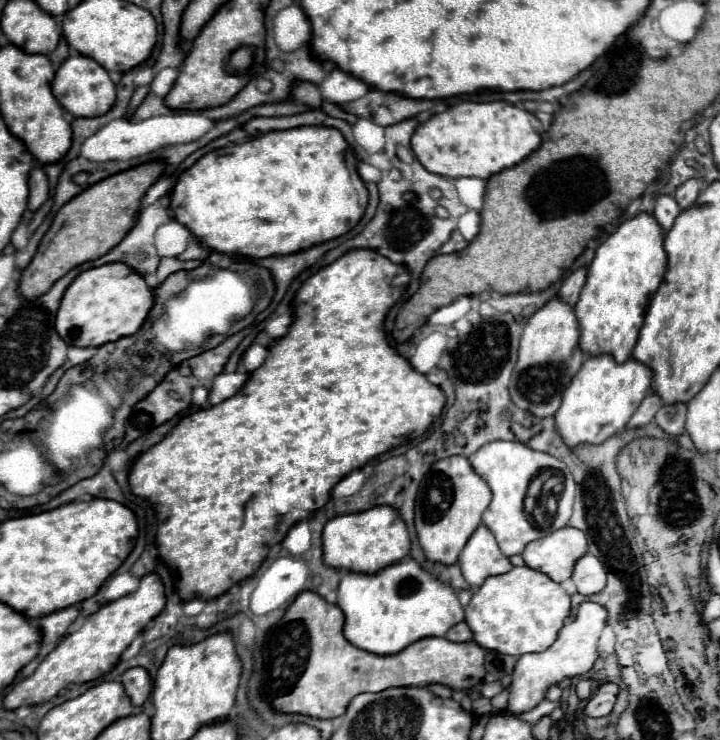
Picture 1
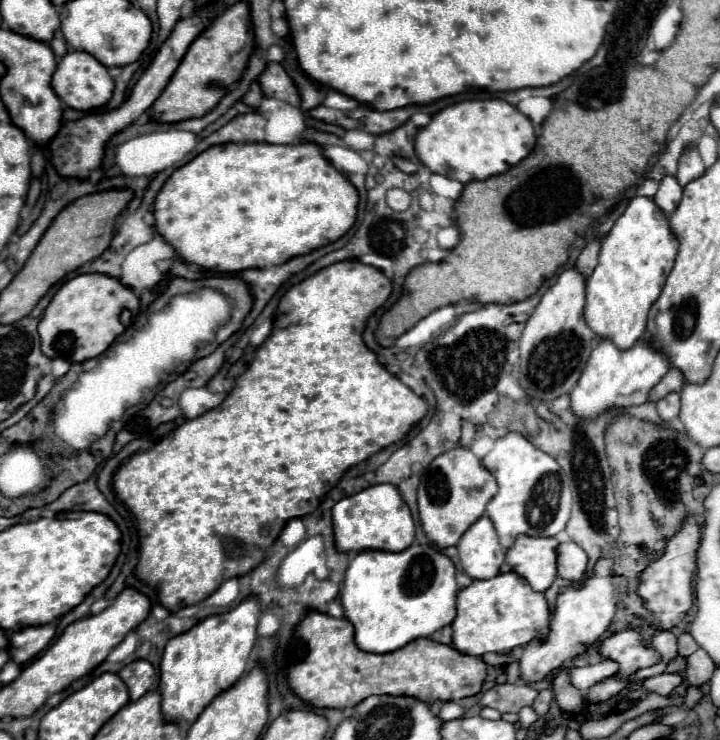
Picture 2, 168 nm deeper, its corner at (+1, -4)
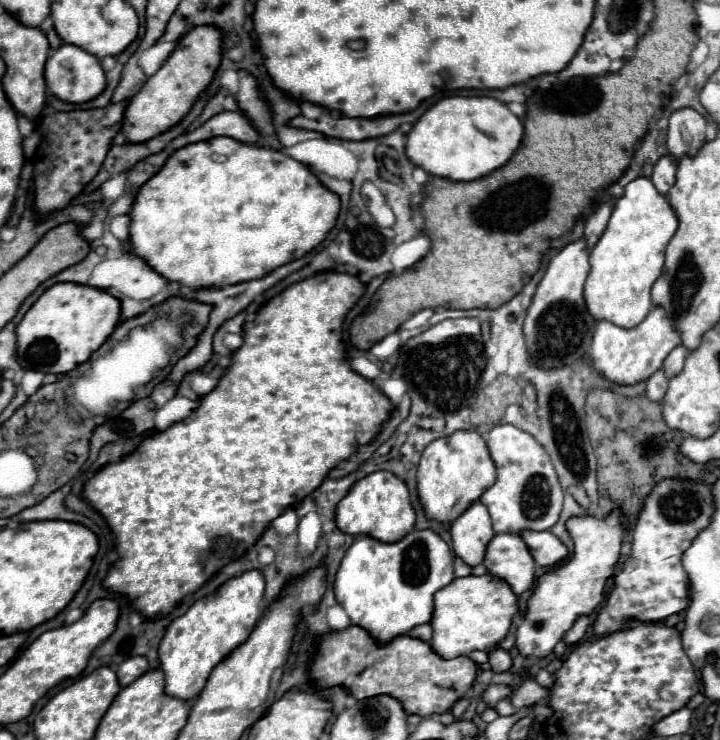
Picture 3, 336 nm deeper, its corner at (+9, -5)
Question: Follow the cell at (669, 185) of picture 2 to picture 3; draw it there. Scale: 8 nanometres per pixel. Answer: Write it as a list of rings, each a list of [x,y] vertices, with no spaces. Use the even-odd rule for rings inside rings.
[[[672,154],[660,156],[660,160],[654,164],[654,172],[652,172],[652,182],[658,188],[658,192],[668,194],[668,190],[674,184],[676,168],[678,168],[678,160]]]

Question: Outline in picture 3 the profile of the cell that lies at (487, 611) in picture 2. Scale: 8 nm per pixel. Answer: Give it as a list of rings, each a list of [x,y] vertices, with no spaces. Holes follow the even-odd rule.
[[[490,574],[484,576],[466,576],[454,578],[448,586],[440,588],[434,594],[434,612],[432,612],[432,650],[442,658],[466,656],[472,650],[488,650],[504,640],[508,634],[512,616],[518,612],[516,594],[510,586]]]

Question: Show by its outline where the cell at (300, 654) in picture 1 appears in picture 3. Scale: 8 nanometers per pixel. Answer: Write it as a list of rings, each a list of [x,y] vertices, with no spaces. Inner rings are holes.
[[[350,626],[320,638],[318,654],[310,666],[310,676],[316,680],[318,688],[342,684],[356,698],[388,694],[396,698],[408,714],[426,718],[448,712],[454,702],[468,694],[476,678],[476,664],[468,656],[444,660],[430,648],[430,644],[410,636],[396,636],[382,646],[364,628]]]

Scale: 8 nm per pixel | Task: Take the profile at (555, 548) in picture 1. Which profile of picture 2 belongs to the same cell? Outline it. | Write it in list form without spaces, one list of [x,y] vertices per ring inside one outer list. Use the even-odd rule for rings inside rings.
[[[522,535],[520,539],[516,539],[514,547],[506,553],[506,557],[508,557],[508,563],[512,565],[512,571],[522,575],[534,591],[546,591],[554,583],[554,579],[558,577],[558,567],[556,567],[558,545],[560,543],[554,537],[526,537],[526,535]]]

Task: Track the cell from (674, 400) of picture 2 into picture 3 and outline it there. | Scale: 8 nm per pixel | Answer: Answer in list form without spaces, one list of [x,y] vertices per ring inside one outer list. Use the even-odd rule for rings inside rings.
[[[656,370],[648,380],[646,380],[646,396],[654,402],[660,402],[664,398],[664,392],[668,388],[668,378],[664,374],[664,370]]]

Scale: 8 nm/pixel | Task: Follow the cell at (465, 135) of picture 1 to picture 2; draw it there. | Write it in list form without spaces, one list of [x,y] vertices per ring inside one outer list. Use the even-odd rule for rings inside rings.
[[[502,99],[462,101],[442,109],[416,135],[416,157],[432,173],[470,183],[500,175],[518,165],[536,147],[536,131],[532,121],[514,105]]]

